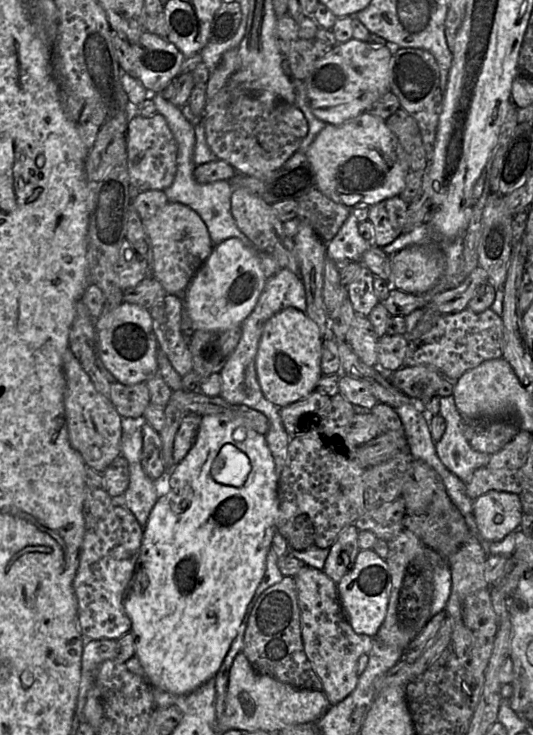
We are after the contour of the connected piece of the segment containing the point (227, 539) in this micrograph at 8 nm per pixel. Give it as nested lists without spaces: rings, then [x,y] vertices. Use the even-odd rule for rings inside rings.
[[[203,415],[197,440],[186,457],[172,469],[169,490],[159,497],[144,527],[140,554],[131,581],[124,593],[124,607],[131,620],[135,655],[145,670],[152,687],[173,694],[187,694],[215,677],[233,640],[238,634],[246,609],[264,575],[266,558],[279,517],[279,480],[265,435],[244,423],[243,418]]]

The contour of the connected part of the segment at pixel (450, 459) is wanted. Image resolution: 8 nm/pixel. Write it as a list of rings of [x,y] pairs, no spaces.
[[[454,397],[440,398],[439,414],[445,419],[446,430],[435,443],[437,455],[445,467],[467,484],[473,473],[485,466],[491,455],[474,450],[465,437],[465,420],[456,408]]]

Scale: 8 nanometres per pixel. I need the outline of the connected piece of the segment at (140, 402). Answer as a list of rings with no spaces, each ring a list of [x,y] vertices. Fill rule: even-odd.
[[[146,382],[124,385],[111,383],[110,401],[121,417],[141,418],[150,404],[150,393]]]

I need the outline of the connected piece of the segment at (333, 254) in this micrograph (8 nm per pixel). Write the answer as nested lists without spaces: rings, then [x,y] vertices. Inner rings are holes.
[[[351,212],[338,233],[327,243],[327,258],[338,261],[349,259],[351,262],[361,261],[362,255],[372,245],[360,236],[359,221]]]

